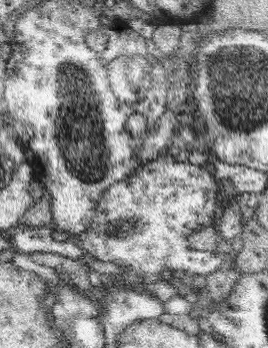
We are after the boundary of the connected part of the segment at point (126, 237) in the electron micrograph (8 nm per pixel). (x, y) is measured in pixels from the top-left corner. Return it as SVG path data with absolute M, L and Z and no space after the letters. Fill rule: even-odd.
M175 147L160 154L154 160L142 164L136 168L124 180L119 180L104 190L100 197L96 214L92 224L88 226L86 234L76 239L81 248L90 259L98 259L102 262L118 263L120 270L133 270L137 276L146 275L149 280L161 280L161 274L165 270L183 270L192 275L205 279L210 273L222 269L225 262L233 264L235 254L216 253L216 251L190 250L187 239L204 227L213 224L213 215L216 212L216 178L200 165L187 162L177 162Z

